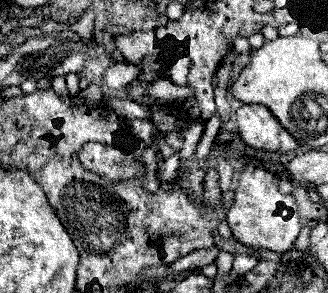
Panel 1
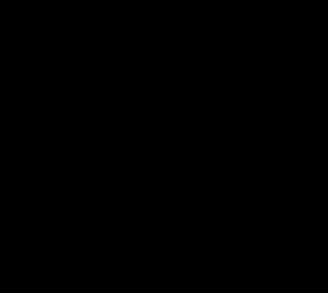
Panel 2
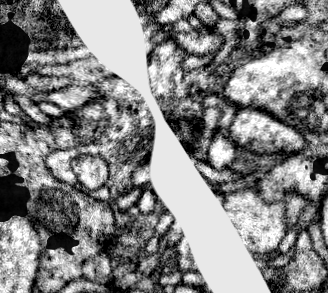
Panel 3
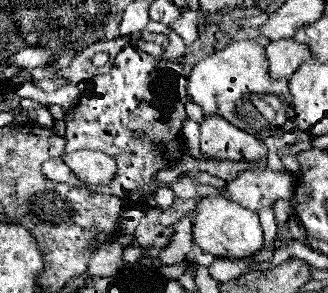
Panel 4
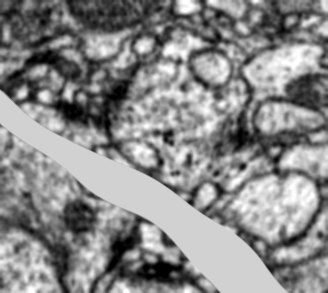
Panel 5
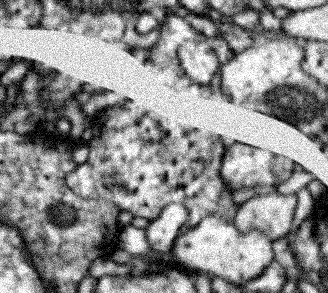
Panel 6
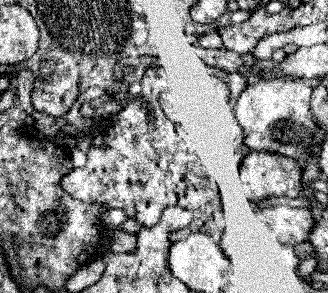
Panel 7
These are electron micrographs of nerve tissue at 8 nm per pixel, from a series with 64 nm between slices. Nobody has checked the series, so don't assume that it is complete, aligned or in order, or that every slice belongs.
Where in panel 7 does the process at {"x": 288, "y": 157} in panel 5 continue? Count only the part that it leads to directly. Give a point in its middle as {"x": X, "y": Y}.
{"x": 282, "y": 225}

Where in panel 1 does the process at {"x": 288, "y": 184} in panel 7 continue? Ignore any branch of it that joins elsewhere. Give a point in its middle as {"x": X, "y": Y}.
{"x": 258, "y": 130}

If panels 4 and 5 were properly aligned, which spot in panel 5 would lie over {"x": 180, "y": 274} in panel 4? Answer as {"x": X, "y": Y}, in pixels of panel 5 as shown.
{"x": 202, "y": 290}

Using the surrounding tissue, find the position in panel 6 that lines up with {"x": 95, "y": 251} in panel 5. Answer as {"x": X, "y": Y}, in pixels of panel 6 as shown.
{"x": 83, "y": 250}

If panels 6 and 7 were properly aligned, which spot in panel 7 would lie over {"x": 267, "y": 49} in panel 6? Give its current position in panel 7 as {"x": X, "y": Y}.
{"x": 277, "y": 81}

